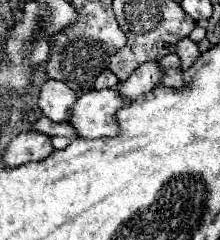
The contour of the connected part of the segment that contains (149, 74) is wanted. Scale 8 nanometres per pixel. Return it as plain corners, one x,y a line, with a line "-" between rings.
146,62
142,66
138,66
128,80
118,82
116,90
120,92
122,98
136,100
136,98
148,94
154,86
158,86
160,78
162,78
162,70
160,70
158,62

